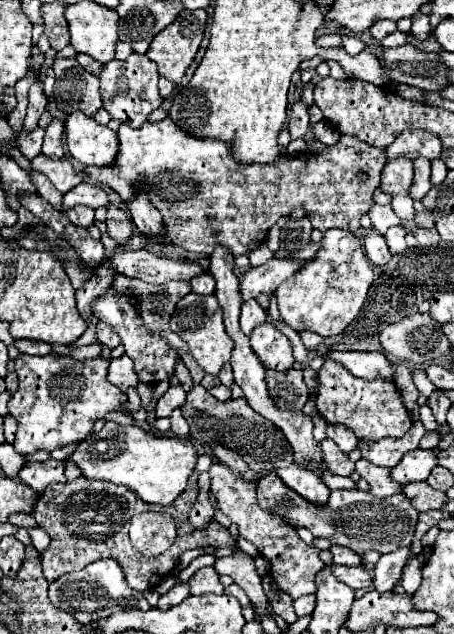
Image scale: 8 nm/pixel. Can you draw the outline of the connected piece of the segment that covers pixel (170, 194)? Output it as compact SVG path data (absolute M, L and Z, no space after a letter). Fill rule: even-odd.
M164 118L162 122L150 124L144 122L140 128L130 128L126 124L118 130L120 138L120 150L116 156L116 164L110 168L86 168L86 174L100 184L108 184L114 192L120 194L122 200L130 200L134 194L134 180L138 174L146 174L148 178L148 192L152 204L160 210L166 228L168 238L172 244L198 254L212 254L216 246L226 246L232 250L234 256L248 254L262 246L266 240L268 230L278 222L278 218L288 216L292 208L302 208L308 216L312 216L312 226L320 232L326 232L330 228L342 228L348 232L356 232L360 228L360 218L370 212L374 200L374 190L380 188L380 174L386 166L388 158L382 148L368 146L366 142L346 134L340 136L340 140L332 146L328 146L324 152L302 152L298 156L286 156L282 154L274 164L252 164L242 166L240 162L234 162L234 156L230 154L230 146L226 142L218 142L212 138L198 140L182 128L178 128L170 118Z

